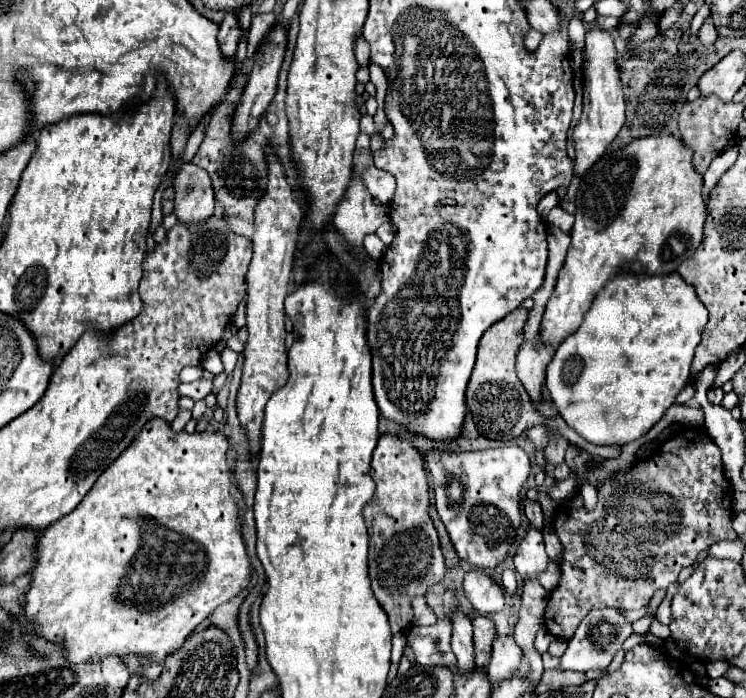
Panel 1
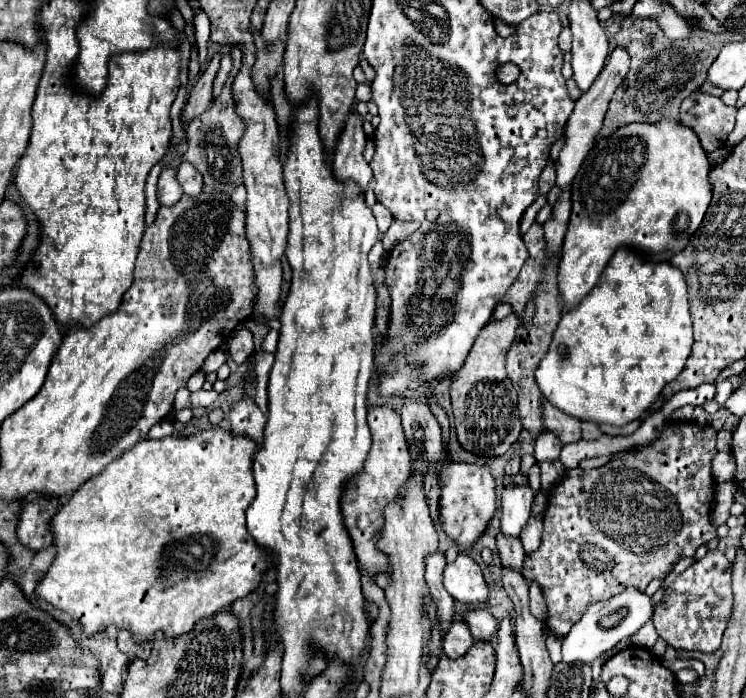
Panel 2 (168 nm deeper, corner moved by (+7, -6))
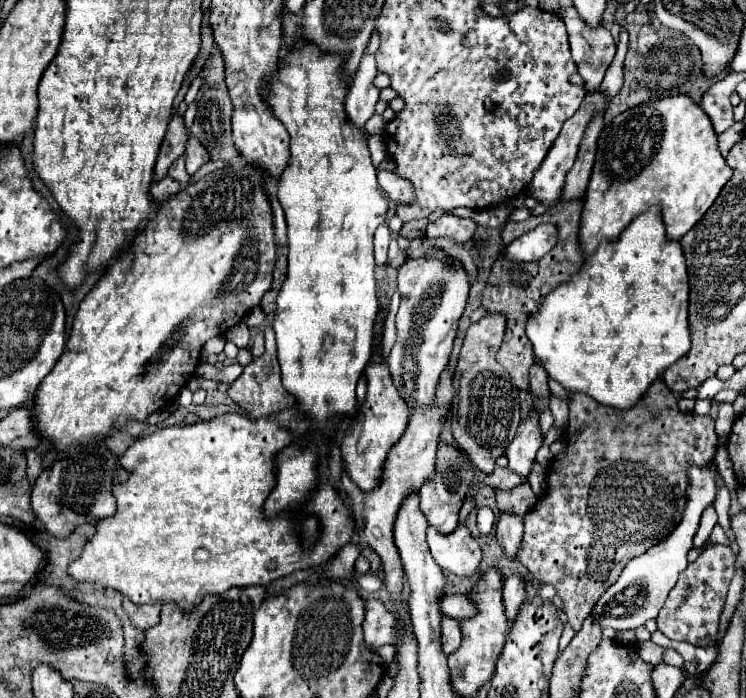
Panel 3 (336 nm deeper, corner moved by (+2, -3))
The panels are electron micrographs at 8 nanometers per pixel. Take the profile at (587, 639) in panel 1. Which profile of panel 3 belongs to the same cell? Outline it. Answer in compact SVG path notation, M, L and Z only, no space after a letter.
M692 468L688 472L690 476L690 486L688 486L688 502L686 502L686 510L684 510L684 520L674 528L674 532L662 540L660 544L648 548L648 552L644 552L642 556L636 556L634 560L630 560L624 568L624 572L620 574L618 582L612 584L604 596L592 606L590 616L600 624L600 628L614 628L616 632L624 632L624 630L634 630L644 626L648 620L656 618L658 612L662 610L668 592L674 588L678 574L688 566L686 554L692 548L692 538L700 526L700 516L704 512L704 508L714 500L716 488L714 488L714 476L712 476L712 468Z

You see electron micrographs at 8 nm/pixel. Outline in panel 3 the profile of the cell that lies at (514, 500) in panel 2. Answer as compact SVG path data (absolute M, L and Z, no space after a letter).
M532 412L528 420L522 420L516 432L516 438L508 444L506 456L510 460L510 470L522 478L522 484L528 482L532 466L536 464L536 452L542 446L542 436L538 430L538 414Z

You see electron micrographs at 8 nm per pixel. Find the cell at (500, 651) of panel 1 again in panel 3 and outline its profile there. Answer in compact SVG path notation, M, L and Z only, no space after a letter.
M446 594L442 598L442 612L446 616L456 618L456 620L466 620L466 618L472 618L476 614L472 600L468 596L462 596L462 594L456 594L456 596Z

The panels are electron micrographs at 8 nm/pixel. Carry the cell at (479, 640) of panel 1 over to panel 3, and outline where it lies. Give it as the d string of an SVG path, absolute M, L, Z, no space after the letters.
M444 616L442 618L442 646L446 654L456 652L456 648L460 648L462 644L462 632L460 632L460 624L454 618Z

